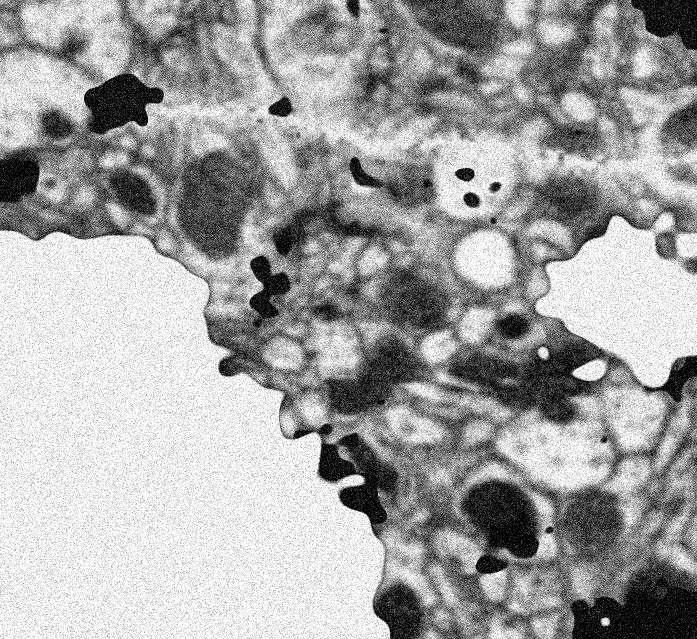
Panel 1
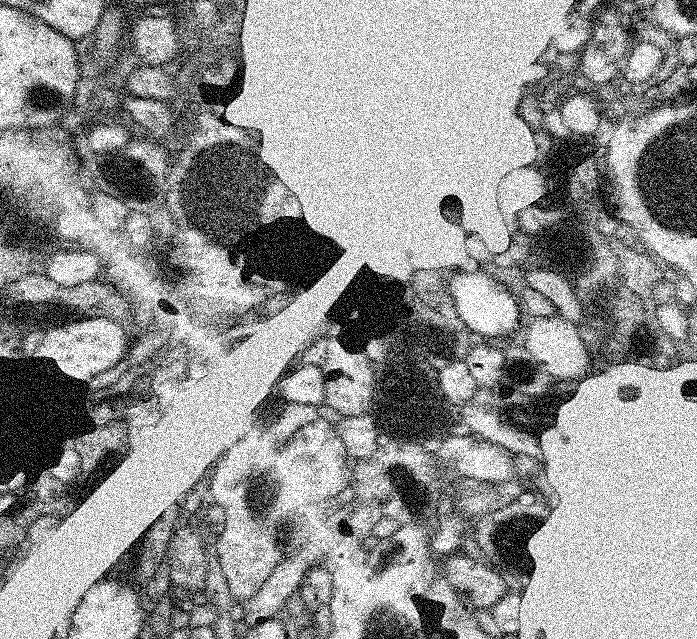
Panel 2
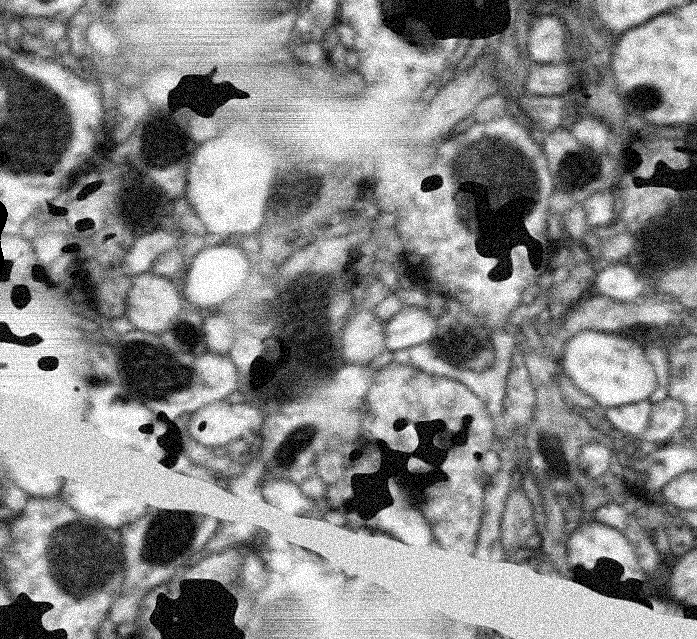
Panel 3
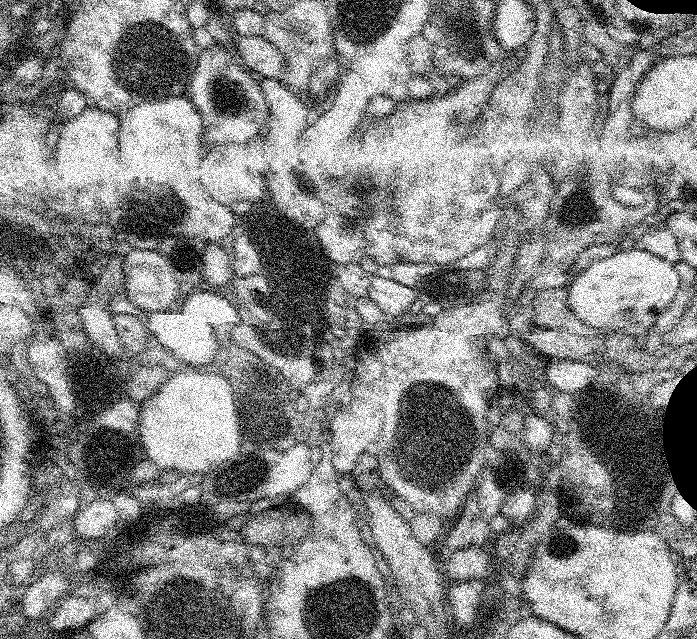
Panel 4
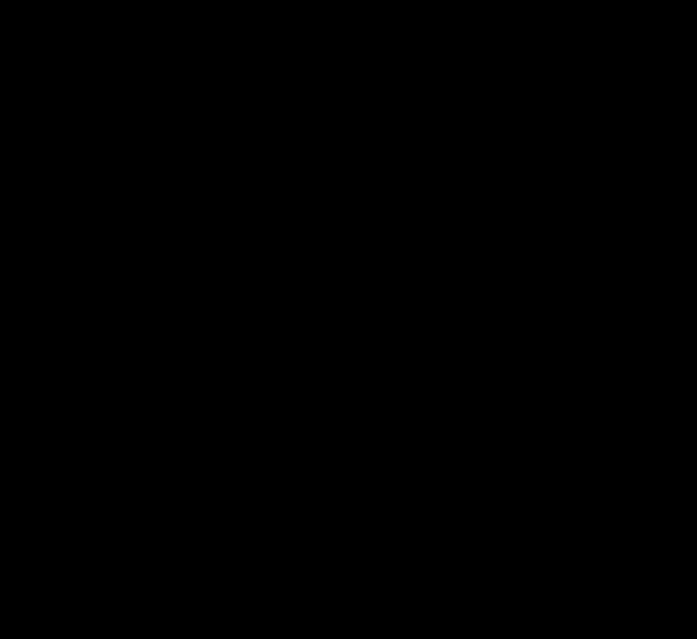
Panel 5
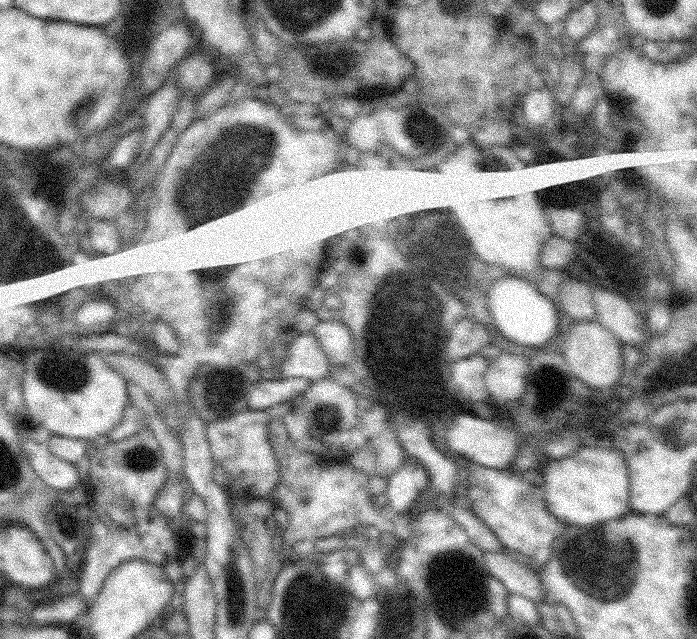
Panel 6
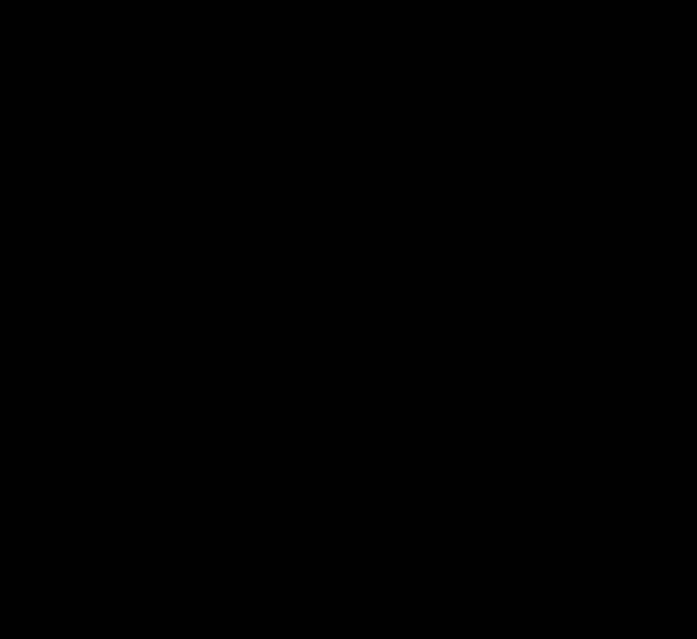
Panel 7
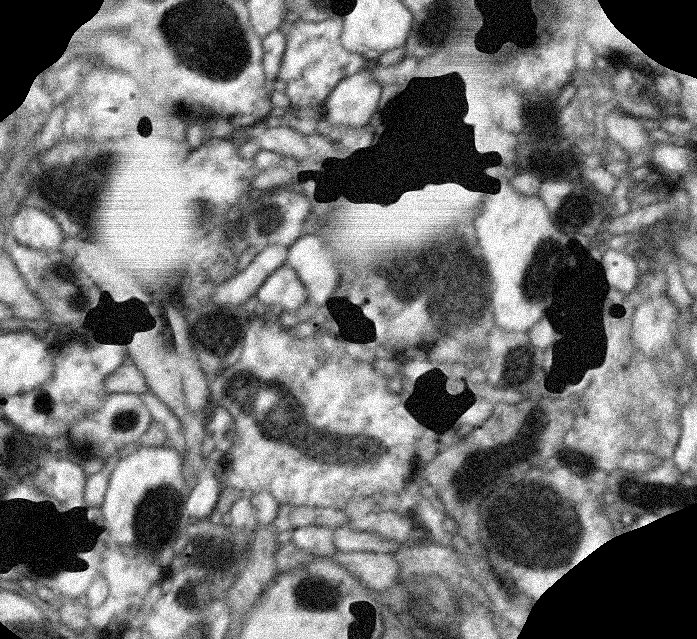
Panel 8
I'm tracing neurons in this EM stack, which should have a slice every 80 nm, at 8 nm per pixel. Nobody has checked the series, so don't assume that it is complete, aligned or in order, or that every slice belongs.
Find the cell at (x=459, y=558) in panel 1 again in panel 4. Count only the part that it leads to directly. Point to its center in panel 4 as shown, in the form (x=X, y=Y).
(x=260, y=57)

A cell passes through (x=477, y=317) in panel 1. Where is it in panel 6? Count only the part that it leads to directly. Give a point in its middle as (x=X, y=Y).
(x=506, y=379)

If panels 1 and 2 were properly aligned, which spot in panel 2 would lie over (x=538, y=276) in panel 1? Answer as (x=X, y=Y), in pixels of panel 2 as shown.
(x=533, y=325)

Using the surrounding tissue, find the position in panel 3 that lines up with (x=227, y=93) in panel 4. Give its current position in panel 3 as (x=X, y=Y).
(x=168, y=538)

